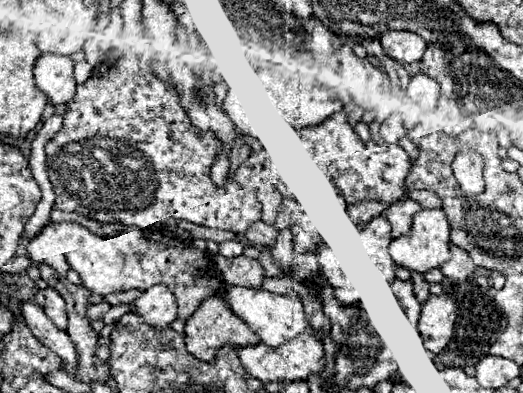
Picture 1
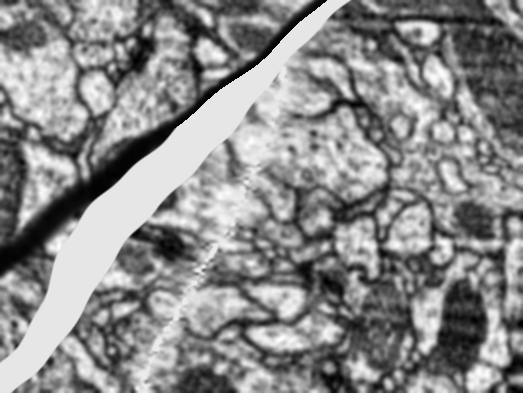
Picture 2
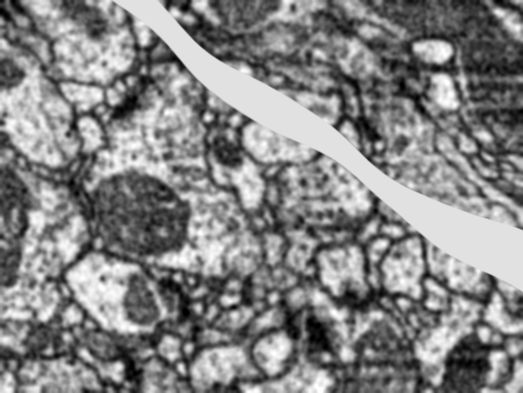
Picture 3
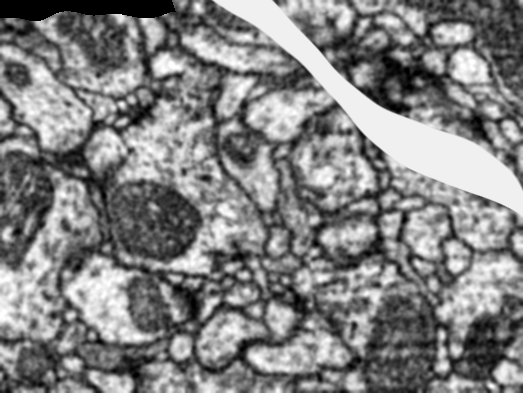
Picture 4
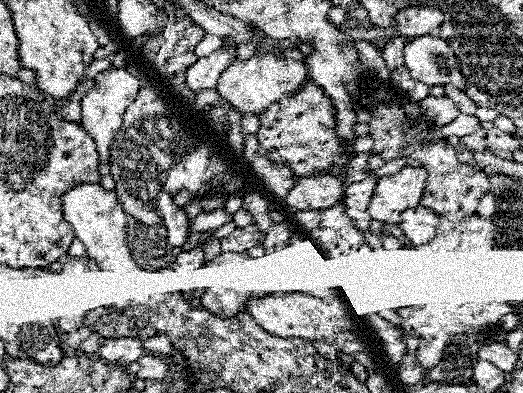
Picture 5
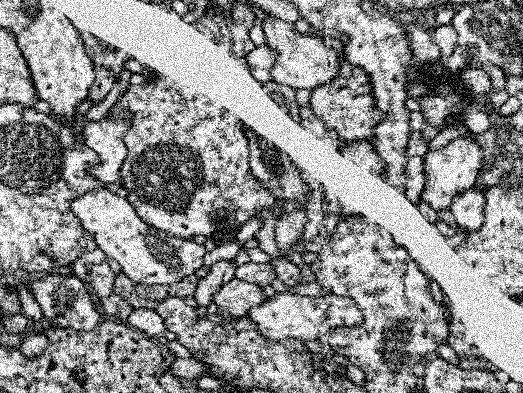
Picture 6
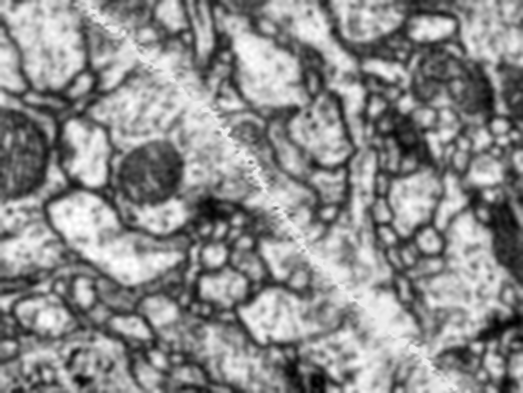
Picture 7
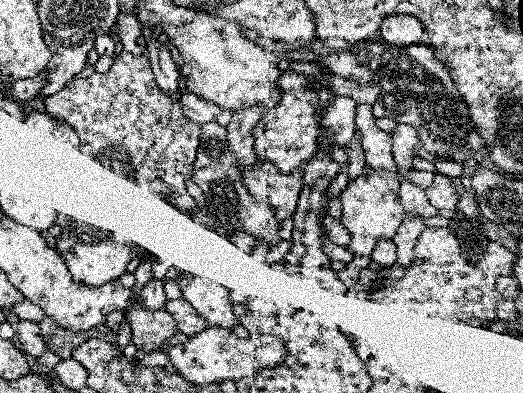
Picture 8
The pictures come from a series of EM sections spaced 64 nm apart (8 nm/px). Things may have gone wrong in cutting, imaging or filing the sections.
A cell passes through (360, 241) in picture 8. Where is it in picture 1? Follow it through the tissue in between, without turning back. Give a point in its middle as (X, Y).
(426, 246)

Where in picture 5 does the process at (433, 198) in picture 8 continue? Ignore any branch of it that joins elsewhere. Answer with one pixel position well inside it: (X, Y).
(500, 140)

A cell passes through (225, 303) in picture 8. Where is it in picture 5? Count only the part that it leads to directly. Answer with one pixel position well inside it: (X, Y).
(276, 240)

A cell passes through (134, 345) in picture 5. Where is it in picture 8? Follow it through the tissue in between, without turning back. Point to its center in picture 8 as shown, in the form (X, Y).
(72, 374)

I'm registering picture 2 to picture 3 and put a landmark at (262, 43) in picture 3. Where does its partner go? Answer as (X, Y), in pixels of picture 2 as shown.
(247, 36)

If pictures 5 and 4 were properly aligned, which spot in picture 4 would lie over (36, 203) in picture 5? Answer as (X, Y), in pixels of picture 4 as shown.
(31, 271)

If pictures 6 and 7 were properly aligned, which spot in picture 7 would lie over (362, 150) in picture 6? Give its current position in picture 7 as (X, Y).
(337, 181)

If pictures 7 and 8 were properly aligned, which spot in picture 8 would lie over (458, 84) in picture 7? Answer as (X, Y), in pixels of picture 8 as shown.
(424, 97)

